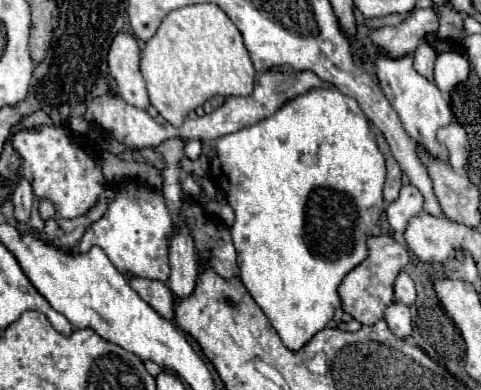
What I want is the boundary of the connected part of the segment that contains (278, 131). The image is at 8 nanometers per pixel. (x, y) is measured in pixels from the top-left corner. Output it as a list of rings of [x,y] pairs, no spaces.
[[[313,88],[301,96],[295,96],[291,100],[287,100],[275,114],[263,118],[261,122],[241,128],[239,132],[227,134],[223,138],[217,138],[211,150],[211,144],[203,146],[203,154],[209,158],[211,166],[209,166],[209,178],[215,184],[215,188],[219,192],[223,192],[223,196],[227,198],[229,206],[235,212],[235,222],[231,226],[231,238],[233,238],[233,246],[237,252],[237,264],[239,264],[239,276],[243,286],[247,288],[247,292],[251,294],[251,298],[257,302],[257,306],[265,312],[267,320],[271,322],[271,326],[277,330],[277,334],[281,336],[283,344],[297,352],[301,350],[319,330],[327,328],[327,324],[333,320],[335,310],[341,306],[341,298],[339,298],[339,284],[341,280],[367,258],[367,238],[369,236],[377,236],[379,234],[379,216],[385,210],[385,202],[381,198],[381,190],[383,190],[383,182],[385,182],[385,158],[377,148],[375,142],[375,134],[371,132],[369,120],[367,116],[361,112],[357,100],[353,100],[351,96],[345,96],[343,92],[339,92],[337,88]]]

